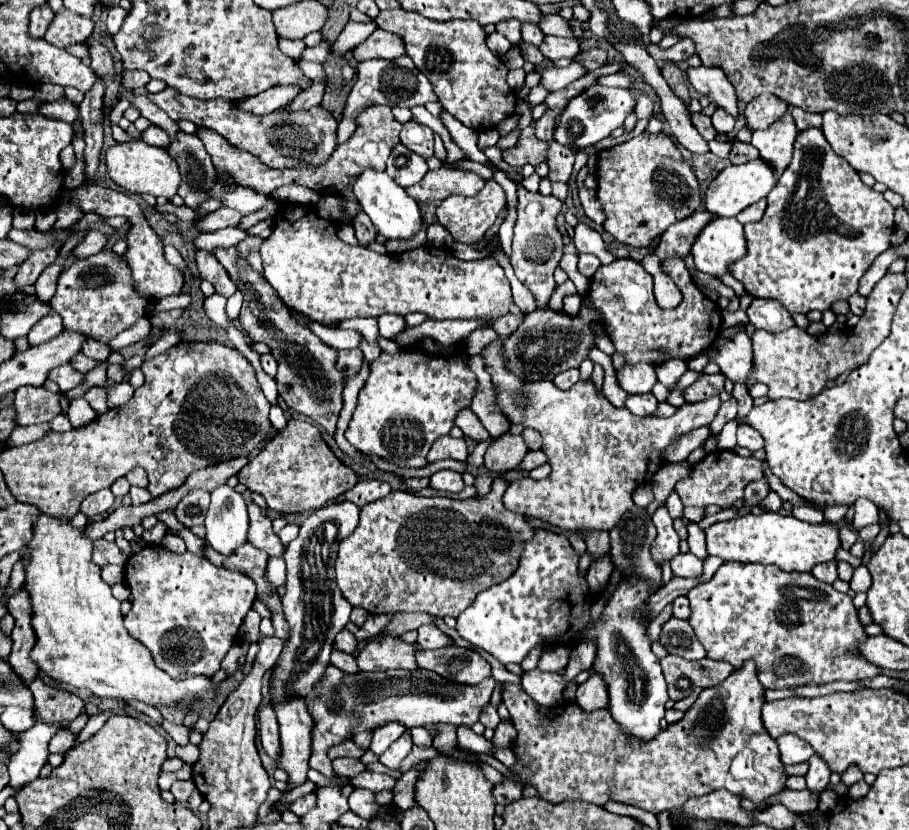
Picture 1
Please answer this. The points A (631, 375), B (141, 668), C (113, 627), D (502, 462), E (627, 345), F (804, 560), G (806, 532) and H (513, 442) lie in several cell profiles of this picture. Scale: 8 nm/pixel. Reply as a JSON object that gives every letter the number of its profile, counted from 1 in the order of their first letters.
{"A":1,"B":2,"C":2,"D":3,"E":4,"F":5,"G":5,"H":3}

